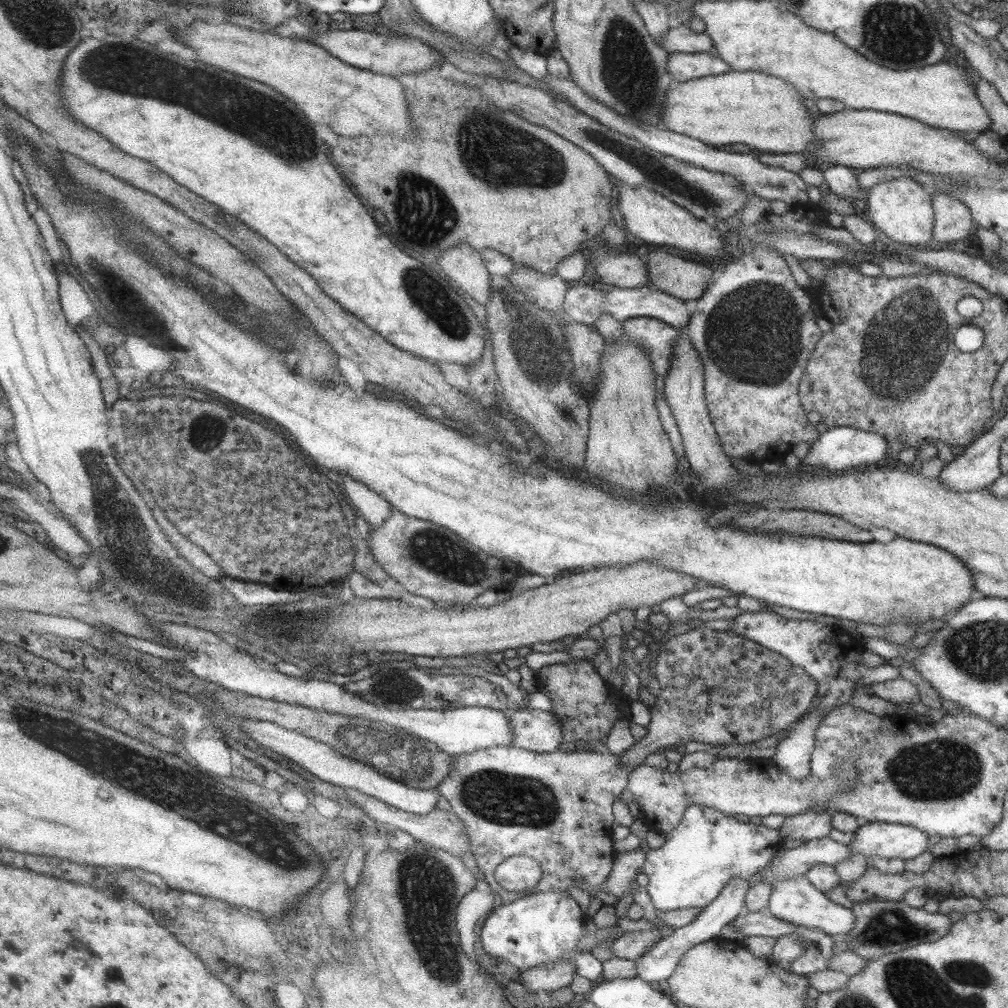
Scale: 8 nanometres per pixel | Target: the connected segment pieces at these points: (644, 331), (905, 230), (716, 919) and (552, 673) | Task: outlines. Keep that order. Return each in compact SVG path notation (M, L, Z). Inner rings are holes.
M637 316L622 320L622 336L642 348L658 379L666 375L670 352L679 333L679 329L656 318Z
M909 177L881 182L870 186L866 194L863 216L874 229L881 230L891 243L899 243L900 247L904 245L912 248L916 248L917 245L925 246L930 242L933 230L933 209L930 198L931 194Z
M745 879L728 880L719 891L719 894L702 908L697 917L683 926L674 928L672 933L659 939L634 960L635 977L650 984L668 979L672 975L679 957L686 950L689 950L697 943L707 942L707 940L711 940L714 937L718 938L721 934L722 926L729 924L737 915L744 911L744 896L748 887L749 884Z
M586 660L571 662L571 664L551 664L542 666L535 671L536 690L542 692L551 702L550 713L559 722L561 730L561 742L557 748L561 752L575 751L575 741L583 740L590 748L591 752L603 754L607 752L605 736L611 731L611 728L621 716L617 710L613 696L609 694L609 685L596 673L596 670ZM591 710L603 710L603 712L591 712ZM573 720L583 722L583 720L597 720L601 728L571 728Z

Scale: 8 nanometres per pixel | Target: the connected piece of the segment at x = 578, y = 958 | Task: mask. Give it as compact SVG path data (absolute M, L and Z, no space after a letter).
M559 891L522 893L517 900L496 906L483 919L479 942L489 956L505 959L521 971L548 962L570 960L573 962L574 973L594 984L600 980L602 962L590 952L578 951L579 939L584 935L581 928L587 919L577 902L567 893Z

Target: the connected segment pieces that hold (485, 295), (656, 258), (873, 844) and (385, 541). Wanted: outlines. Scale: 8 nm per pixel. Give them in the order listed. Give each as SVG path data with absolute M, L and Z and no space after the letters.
M459 244L449 250L443 251L438 258L439 272L445 274L455 288L461 288L480 305L485 305L491 296L491 275L487 272L480 254L477 250L467 244Z
M652 251L646 255L646 285L679 300L698 299L717 274L707 265L683 260L667 252Z
M866 821L853 830L847 848L851 855L862 854L867 862L874 858L905 860L927 850L927 837L906 824Z
M397 509L383 524L370 527L366 541L374 559L399 583L400 589L441 606L464 607L486 590L510 589L518 576L528 572L518 562L490 555L447 528L407 516Z

